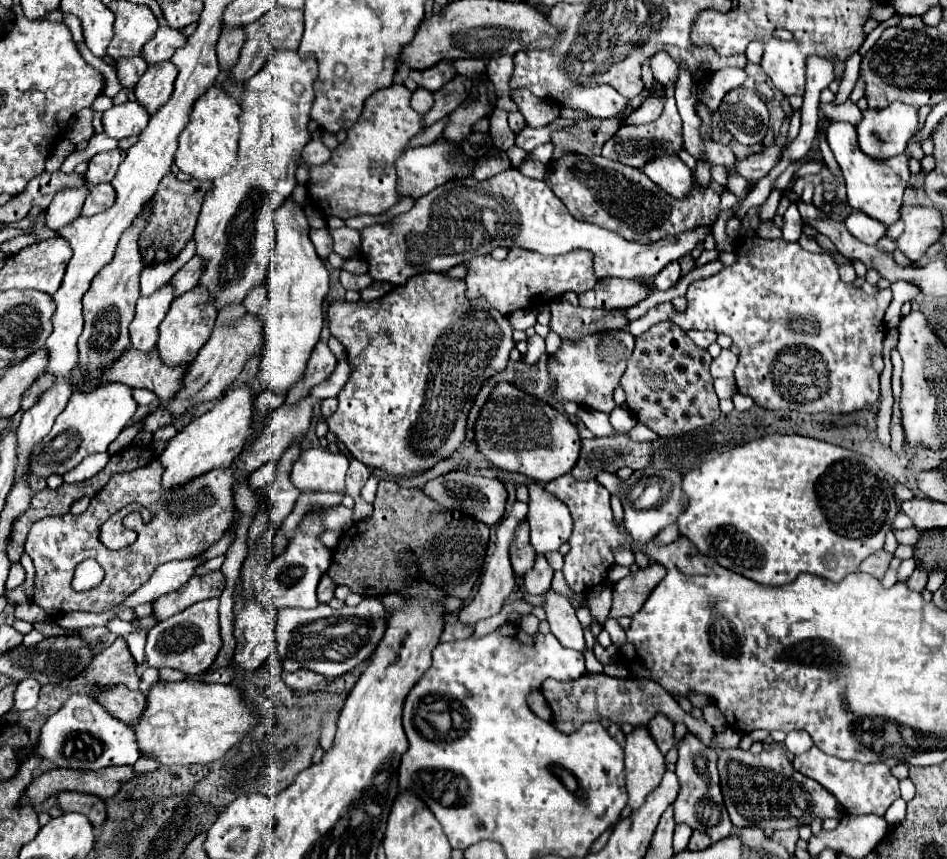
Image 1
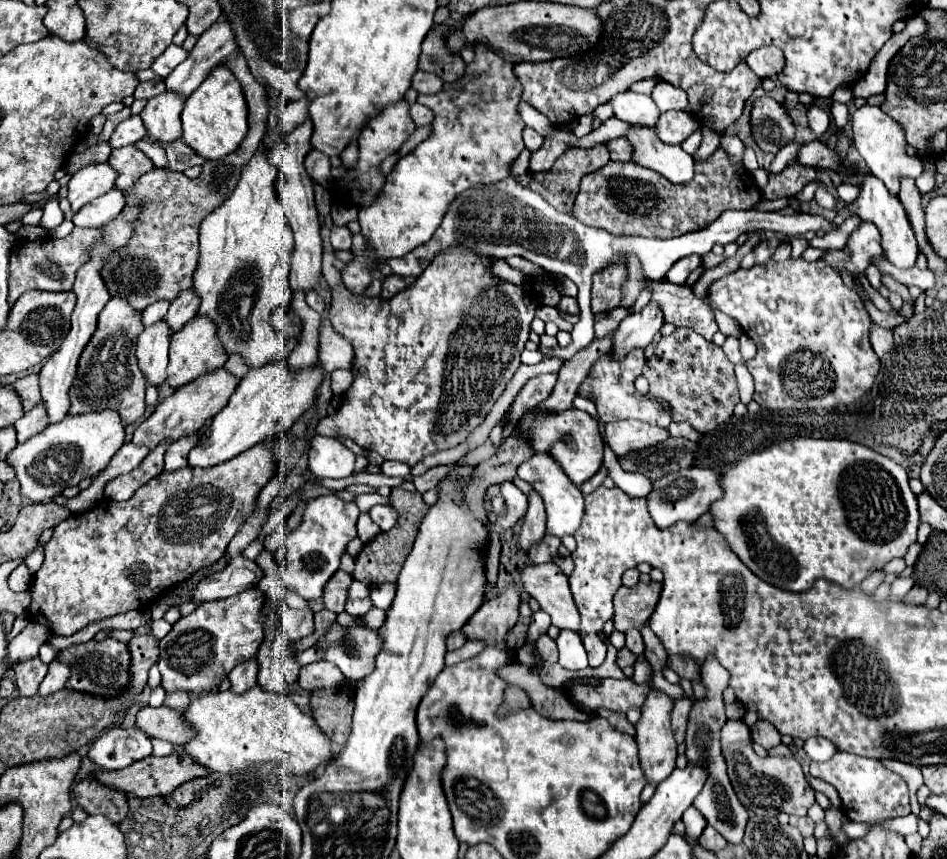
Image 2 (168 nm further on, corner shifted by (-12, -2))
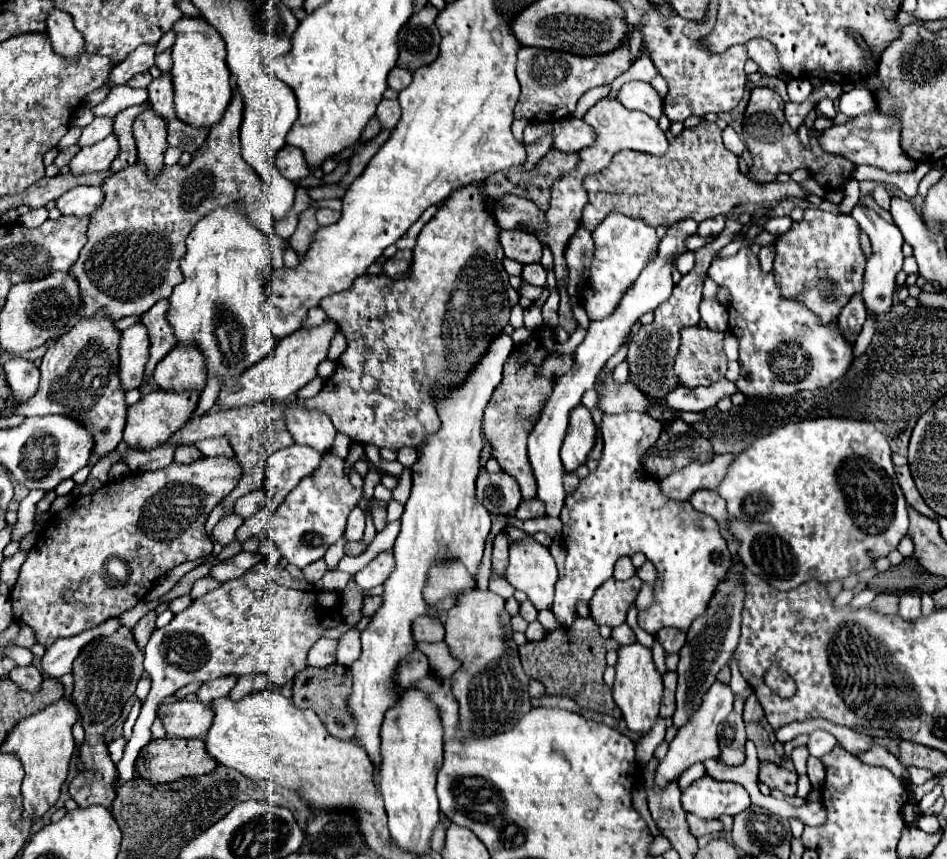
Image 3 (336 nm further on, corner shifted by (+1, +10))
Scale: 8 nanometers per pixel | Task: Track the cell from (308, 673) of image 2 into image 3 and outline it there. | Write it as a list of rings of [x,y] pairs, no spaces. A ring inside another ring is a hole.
[[[318,639],[308,653],[308,665],[310,667],[328,667],[334,663],[334,649],[336,641],[332,639]]]

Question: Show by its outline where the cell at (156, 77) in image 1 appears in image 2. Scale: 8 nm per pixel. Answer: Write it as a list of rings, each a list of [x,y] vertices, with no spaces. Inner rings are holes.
[[[161,93],[147,101],[147,107],[141,111],[141,119],[151,137],[159,145],[167,145],[175,139],[181,139],[181,109],[183,97],[177,93]]]

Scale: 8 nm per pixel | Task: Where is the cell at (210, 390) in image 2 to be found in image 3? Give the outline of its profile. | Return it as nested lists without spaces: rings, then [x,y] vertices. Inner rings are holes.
[[[152,391],[148,395],[142,395],[138,403],[128,407],[128,421],[124,427],[124,441],[128,447],[142,447],[142,449],[154,449],[162,445],[176,429],[180,429],[196,411],[200,399],[200,391]]]

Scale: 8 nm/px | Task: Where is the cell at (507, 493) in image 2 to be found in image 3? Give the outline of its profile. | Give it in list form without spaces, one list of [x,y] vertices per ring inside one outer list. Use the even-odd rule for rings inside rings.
[[[480,471],[476,481],[476,499],[494,515],[512,515],[520,505],[520,489],[508,473]]]

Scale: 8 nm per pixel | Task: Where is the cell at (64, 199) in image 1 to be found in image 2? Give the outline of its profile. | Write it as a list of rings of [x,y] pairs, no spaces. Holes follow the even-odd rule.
[[[107,161],[79,169],[67,185],[69,187],[67,199],[71,201],[73,211],[79,211],[95,197],[111,191],[115,185],[115,179],[117,179],[117,173]]]

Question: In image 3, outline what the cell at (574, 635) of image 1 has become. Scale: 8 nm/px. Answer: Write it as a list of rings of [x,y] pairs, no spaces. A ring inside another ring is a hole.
[[[528,537],[524,541],[510,545],[510,561],[506,567],[506,579],[514,589],[524,591],[536,609],[552,609],[554,585],[558,581],[558,569],[556,569],[556,563],[554,563],[548,547],[536,543],[534,537]]]

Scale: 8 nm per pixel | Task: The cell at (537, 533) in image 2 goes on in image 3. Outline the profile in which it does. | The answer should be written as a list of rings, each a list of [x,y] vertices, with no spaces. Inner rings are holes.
[[[540,327],[534,331],[534,337],[524,349],[516,355],[518,361],[510,361],[504,367],[504,379],[496,387],[492,399],[486,405],[484,411],[484,437],[492,445],[492,455],[498,459],[502,469],[512,475],[522,491],[522,501],[530,501],[536,497],[536,479],[532,477],[532,469],[528,469],[528,457],[526,457],[526,439],[532,429],[528,423],[528,415],[538,413],[540,405],[546,401],[546,397],[552,393],[554,381],[544,379],[536,373],[536,367],[550,355],[554,355],[554,331]],[[528,399],[528,401],[526,401]],[[528,403],[528,411],[526,411]]]

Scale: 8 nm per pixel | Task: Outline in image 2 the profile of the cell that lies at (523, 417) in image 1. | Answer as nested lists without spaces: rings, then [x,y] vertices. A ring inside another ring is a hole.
[[[569,409],[565,413],[531,411],[521,419],[517,433],[525,441],[529,441],[535,453],[549,451],[575,485],[585,483],[603,465],[603,437],[599,431],[599,421],[585,411],[577,411],[577,409]]]

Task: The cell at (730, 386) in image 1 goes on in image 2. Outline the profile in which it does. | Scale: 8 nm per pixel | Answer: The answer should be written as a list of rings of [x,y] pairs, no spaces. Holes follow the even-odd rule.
[[[737,363],[735,365],[735,375],[737,375],[737,383],[739,383],[739,391],[741,391],[741,403],[749,403],[753,397],[753,377],[747,371],[745,363]]]

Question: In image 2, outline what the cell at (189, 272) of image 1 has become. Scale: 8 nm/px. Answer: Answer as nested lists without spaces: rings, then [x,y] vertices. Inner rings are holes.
[[[187,289],[169,305],[169,311],[165,313],[163,319],[169,325],[171,335],[181,331],[185,327],[185,323],[189,323],[195,317],[197,303],[199,303],[199,297],[193,293],[193,289]]]

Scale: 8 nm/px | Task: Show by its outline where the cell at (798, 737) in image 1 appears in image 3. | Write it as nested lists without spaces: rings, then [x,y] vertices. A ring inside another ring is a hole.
[[[812,731],[810,737],[808,737],[806,747],[808,747],[810,755],[814,755],[814,757],[822,757],[824,753],[830,753],[832,747],[834,747],[836,743],[838,743],[838,741],[836,741],[834,735],[830,735],[828,731]]]

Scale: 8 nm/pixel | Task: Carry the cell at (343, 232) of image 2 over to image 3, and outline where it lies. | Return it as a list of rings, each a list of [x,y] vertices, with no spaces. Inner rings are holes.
[[[320,209],[316,213],[316,219],[318,219],[319,226],[328,226],[340,219],[340,213],[338,211],[332,211],[332,209]]]

